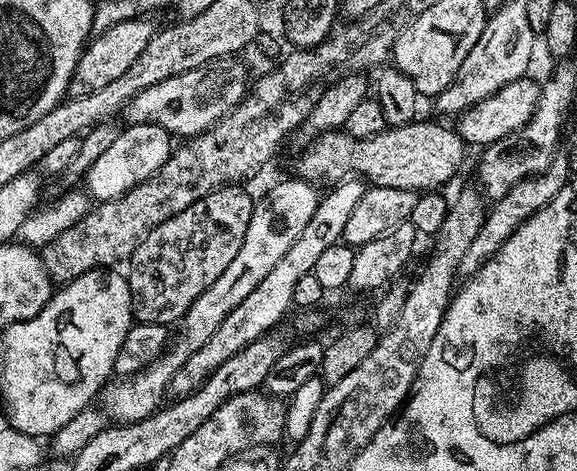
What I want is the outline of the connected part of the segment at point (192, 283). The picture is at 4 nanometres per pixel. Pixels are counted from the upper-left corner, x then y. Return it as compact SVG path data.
M240 186L214 190L206 194L206 198L198 198L194 206L186 206L182 214L174 214L174 218L166 218L166 222L154 226L154 230L138 242L126 264L132 314L137 321L175 325L184 319L194 298L214 286L218 274L222 274L234 254L242 250L246 226L250 226L254 196L244 190Z

